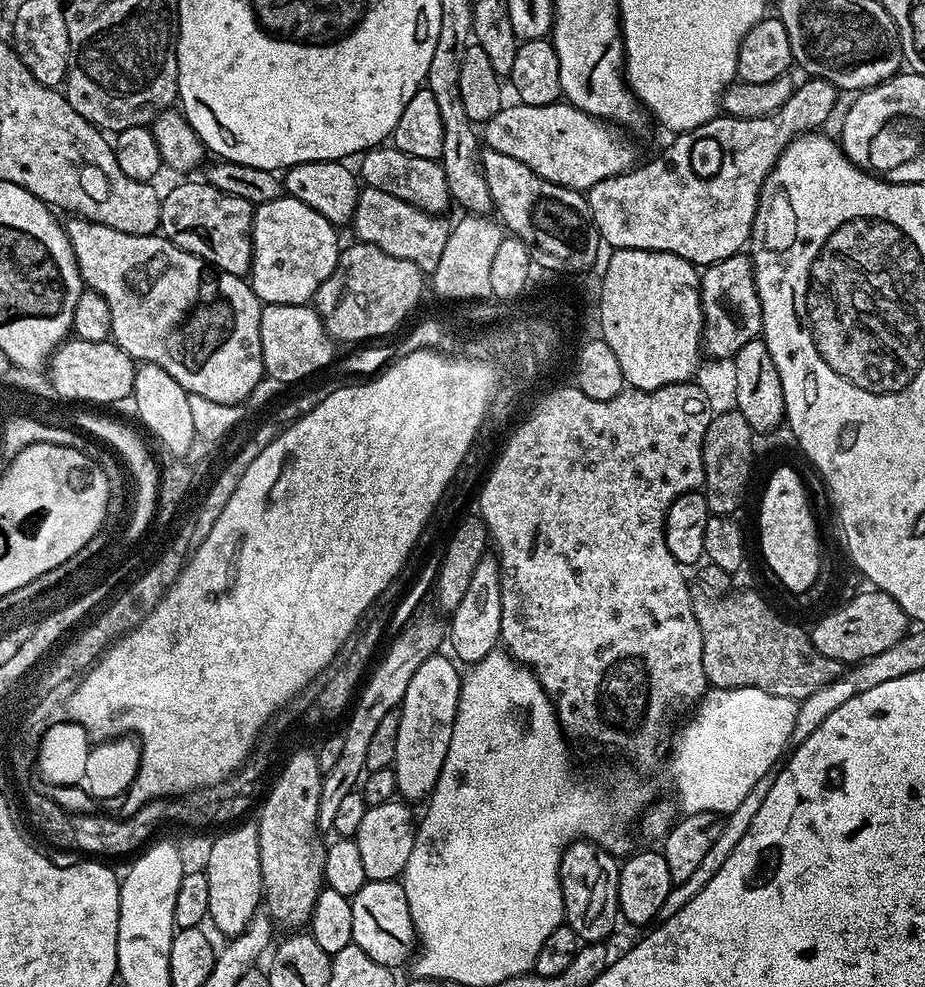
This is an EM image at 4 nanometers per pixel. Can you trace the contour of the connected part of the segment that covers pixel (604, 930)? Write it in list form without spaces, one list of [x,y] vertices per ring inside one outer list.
[[[575,840],[560,859],[560,885],[564,899],[564,919],[572,933],[584,942],[604,942],[618,921],[618,878],[620,864],[617,857],[590,840]]]

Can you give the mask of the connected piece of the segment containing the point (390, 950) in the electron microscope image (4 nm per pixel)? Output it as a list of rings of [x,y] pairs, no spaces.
[[[399,879],[395,880],[369,880],[358,890],[358,894],[351,896],[352,913],[354,914],[354,930],[352,931],[352,943],[357,944],[374,962],[382,962],[382,966],[393,970],[399,969],[399,964],[404,964],[413,959],[418,948],[416,927],[410,918],[410,910],[406,902],[406,890]]]

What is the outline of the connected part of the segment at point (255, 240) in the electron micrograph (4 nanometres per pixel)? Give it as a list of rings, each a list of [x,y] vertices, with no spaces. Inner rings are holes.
[[[285,194],[274,202],[255,205],[252,213],[250,283],[261,305],[308,304],[322,282],[330,278],[340,257],[342,243],[336,232],[337,225],[293,196]]]

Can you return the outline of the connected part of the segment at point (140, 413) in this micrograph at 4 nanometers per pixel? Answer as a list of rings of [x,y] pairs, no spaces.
[[[141,363],[136,370],[134,386],[132,387],[131,403],[136,403],[136,416],[144,423],[144,428],[148,431],[147,435],[153,440],[162,442],[167,453],[174,458],[184,458],[192,448],[192,443],[197,443],[198,437],[195,432],[193,415],[190,414],[190,394],[162,366],[157,364]]]

